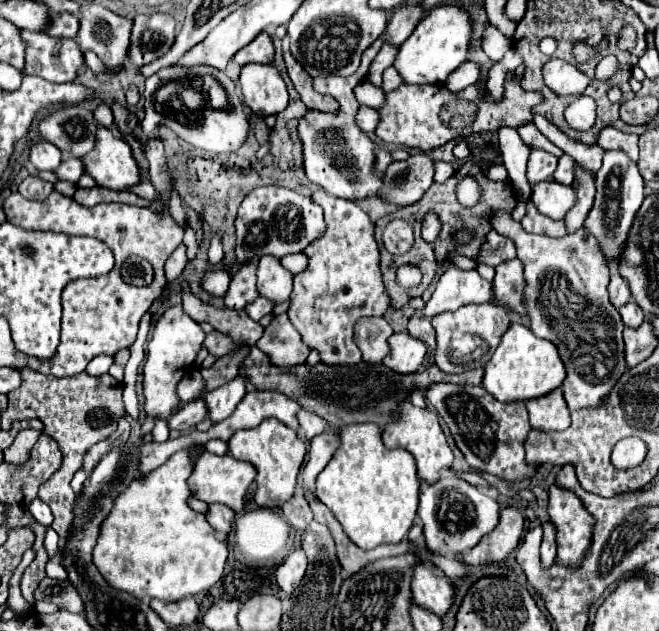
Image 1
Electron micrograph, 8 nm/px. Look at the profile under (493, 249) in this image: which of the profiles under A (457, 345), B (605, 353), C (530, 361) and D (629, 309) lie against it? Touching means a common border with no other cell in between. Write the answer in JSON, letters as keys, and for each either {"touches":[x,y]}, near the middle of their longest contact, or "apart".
{"A":"apart","B":{"touches":[507,237]},"C":"apart","D":"apart"}

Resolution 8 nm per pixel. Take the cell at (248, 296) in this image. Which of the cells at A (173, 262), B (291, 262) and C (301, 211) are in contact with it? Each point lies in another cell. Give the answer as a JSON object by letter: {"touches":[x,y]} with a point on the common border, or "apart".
{"A":"apart","B":"apart","C":{"touches":[248,259]}}

